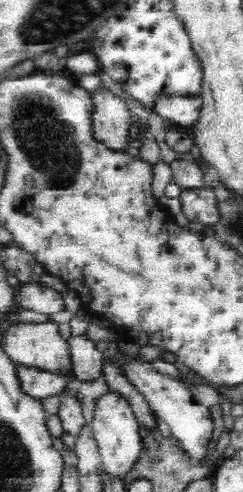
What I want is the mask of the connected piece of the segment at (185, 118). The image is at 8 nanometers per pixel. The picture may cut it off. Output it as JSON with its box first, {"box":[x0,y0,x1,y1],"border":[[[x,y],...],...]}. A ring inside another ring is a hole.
{"box":[153,95,202,126],"border":[[[200,95],[159,96],[154,104],[153,111],[159,116],[167,118],[178,126],[193,126],[200,115],[202,98]]]}

